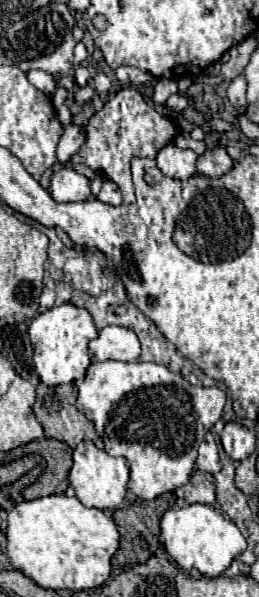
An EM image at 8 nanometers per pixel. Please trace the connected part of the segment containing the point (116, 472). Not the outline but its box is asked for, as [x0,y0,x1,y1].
[69,441,129,509]

